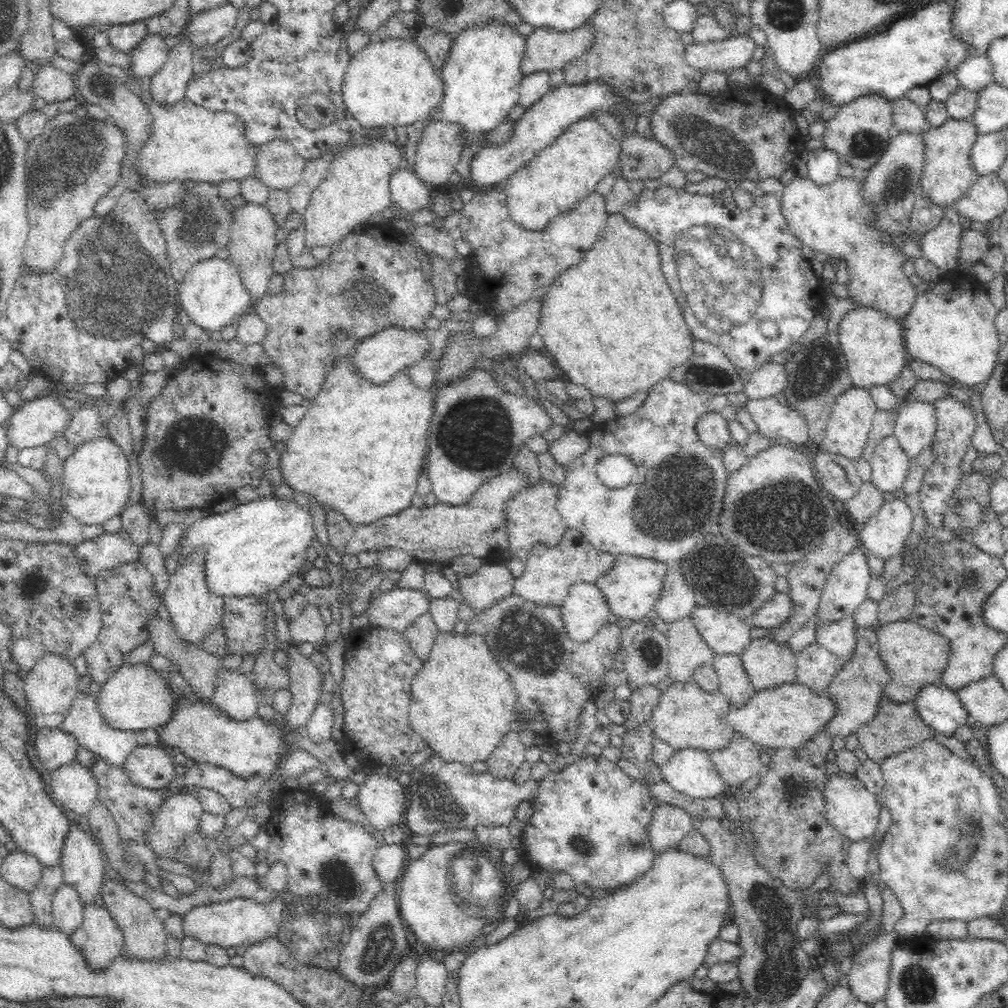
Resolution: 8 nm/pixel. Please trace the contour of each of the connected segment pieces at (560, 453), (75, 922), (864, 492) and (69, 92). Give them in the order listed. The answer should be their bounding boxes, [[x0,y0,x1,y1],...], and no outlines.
[[548,424,590,467],[51,882,84,936],[844,482,888,527],[33,63,77,103]]

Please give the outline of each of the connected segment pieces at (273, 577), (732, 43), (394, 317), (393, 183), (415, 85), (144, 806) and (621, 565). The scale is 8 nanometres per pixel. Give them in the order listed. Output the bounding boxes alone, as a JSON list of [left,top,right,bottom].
[[180,498,314,596],[684,35,756,74],[251,225,437,401],[390,166,434,212],[342,37,444,128],[75,748,164,844],[596,553,670,621]]

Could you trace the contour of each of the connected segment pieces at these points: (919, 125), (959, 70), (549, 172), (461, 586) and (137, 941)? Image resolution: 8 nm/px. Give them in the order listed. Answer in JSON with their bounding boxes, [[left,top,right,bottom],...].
[[891,95,929,132],[954,53,994,91],[501,118,620,231],[454,564,516,612],[100,878,167,960]]

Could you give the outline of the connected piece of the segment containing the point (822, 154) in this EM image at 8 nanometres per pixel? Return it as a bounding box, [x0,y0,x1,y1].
[802,147,840,185]

